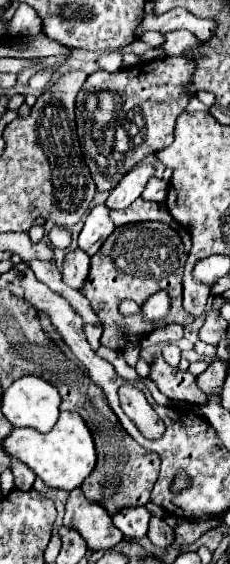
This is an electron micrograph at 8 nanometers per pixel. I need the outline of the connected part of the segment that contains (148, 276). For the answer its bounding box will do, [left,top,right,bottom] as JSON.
[81,221,195,351]

